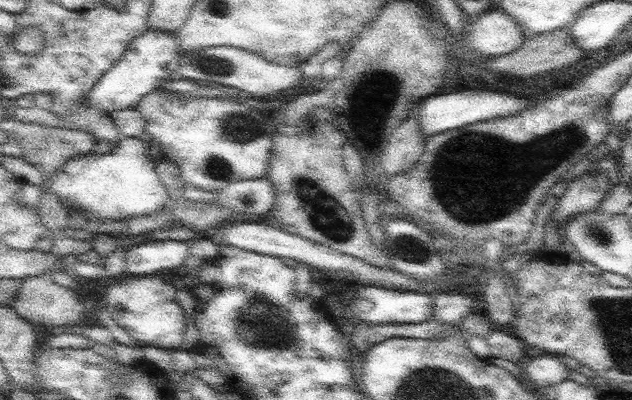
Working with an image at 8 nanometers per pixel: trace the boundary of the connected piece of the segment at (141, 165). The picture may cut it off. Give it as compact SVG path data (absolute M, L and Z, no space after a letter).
M141 137L122 138L118 146L108 154L87 158L76 156L63 164L51 179L51 188L60 197L67 197L82 207L84 212L90 212L102 220L124 220L131 216L150 216L162 210L171 203L164 179L159 176L154 160L148 157L150 141Z

